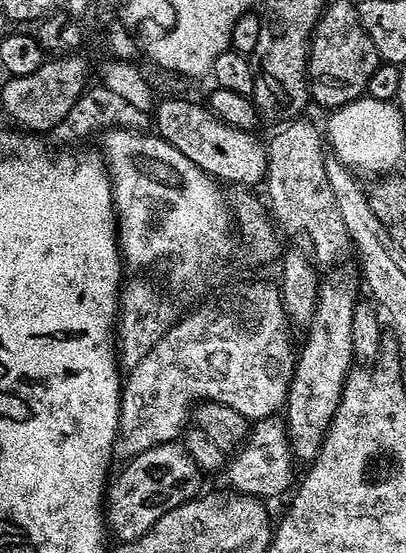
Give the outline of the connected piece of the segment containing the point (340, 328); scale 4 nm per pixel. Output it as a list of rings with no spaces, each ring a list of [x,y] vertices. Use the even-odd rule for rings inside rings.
[[[336,267],[323,274],[320,288],[316,291],[316,310],[307,326],[308,339],[304,346],[299,346],[296,369],[292,373],[292,382],[288,388],[286,402],[286,424],[288,439],[297,462],[311,463],[320,454],[320,448],[328,429],[332,426],[334,415],[338,411],[338,403],[342,399],[344,384],[348,373],[354,368],[354,356],[351,345],[351,328],[353,326],[354,307],[358,302],[356,292],[362,289],[362,281],[357,270]]]

